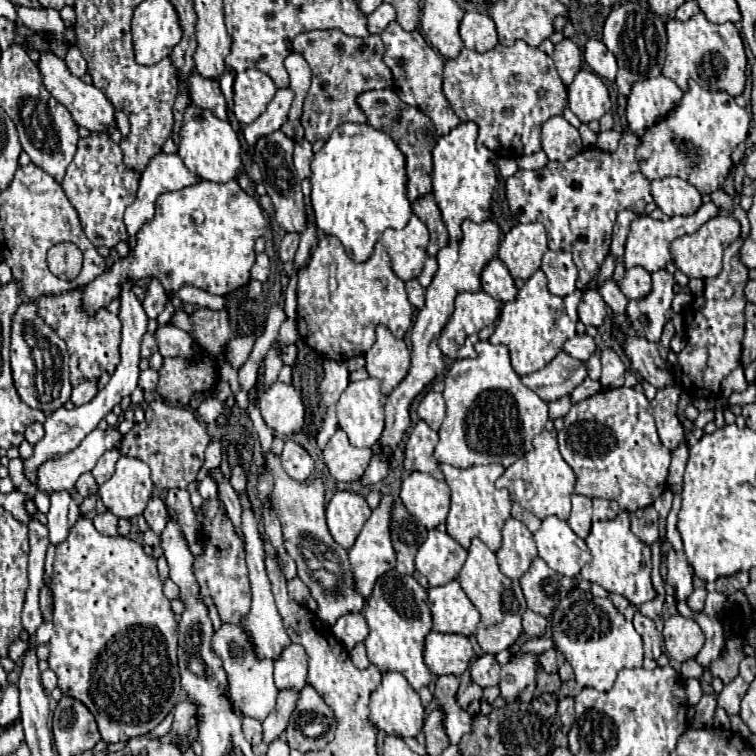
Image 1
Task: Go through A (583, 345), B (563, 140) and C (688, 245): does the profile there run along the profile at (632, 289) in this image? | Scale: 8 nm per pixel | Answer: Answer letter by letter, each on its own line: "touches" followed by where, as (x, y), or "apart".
A: apart
B: apart
C: apart

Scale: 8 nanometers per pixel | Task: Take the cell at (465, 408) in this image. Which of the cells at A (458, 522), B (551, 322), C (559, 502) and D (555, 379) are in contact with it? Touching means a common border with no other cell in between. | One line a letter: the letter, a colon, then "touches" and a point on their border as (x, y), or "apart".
A: touches (473, 465)
B: touches (509, 355)
C: touches (526, 452)
D: touches (533, 391)

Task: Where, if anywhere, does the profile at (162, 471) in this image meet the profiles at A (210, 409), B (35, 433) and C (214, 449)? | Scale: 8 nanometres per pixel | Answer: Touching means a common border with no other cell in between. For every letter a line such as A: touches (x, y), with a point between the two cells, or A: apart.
A: touches (199, 419)
B: apart
C: touches (204, 459)

